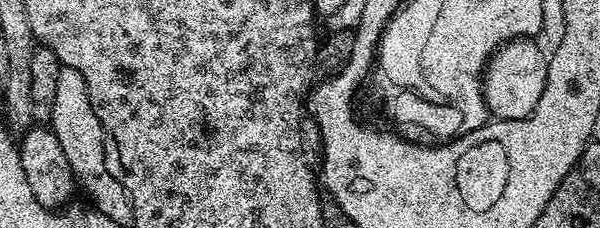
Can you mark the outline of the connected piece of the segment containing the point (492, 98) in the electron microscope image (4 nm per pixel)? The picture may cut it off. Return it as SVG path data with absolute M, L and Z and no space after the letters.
M531 38L514 39L501 47L483 72L483 95L491 116L497 120L524 121L534 111L547 83L548 59Z

